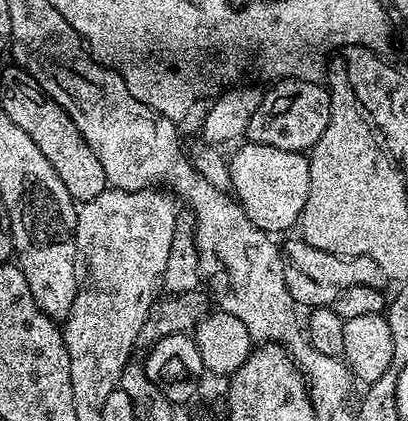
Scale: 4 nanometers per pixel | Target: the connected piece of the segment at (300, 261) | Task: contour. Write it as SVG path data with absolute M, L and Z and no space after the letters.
M294 236L294 239L284 246L282 267L288 292L299 307L329 307L346 289L352 288L354 285L367 285L368 288L380 291L385 291L386 285L388 285L384 268L380 268L380 264L376 264L376 260L368 260L368 256L341 258L339 254L312 248L312 244L303 242L298 236Z

